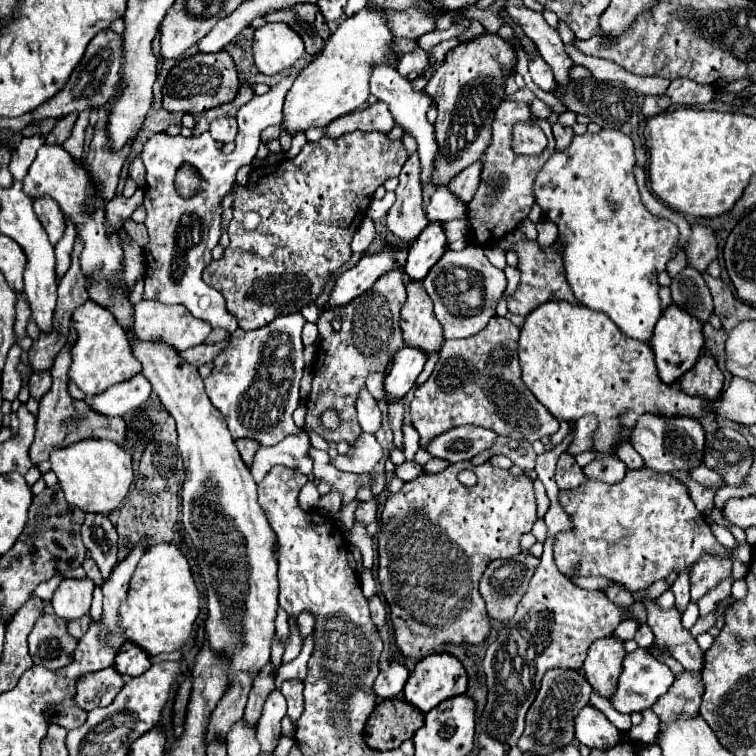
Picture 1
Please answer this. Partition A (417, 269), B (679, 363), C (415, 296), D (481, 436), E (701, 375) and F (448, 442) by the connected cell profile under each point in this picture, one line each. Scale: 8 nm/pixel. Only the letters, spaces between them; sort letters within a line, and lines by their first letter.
A
B
C
D F
E

